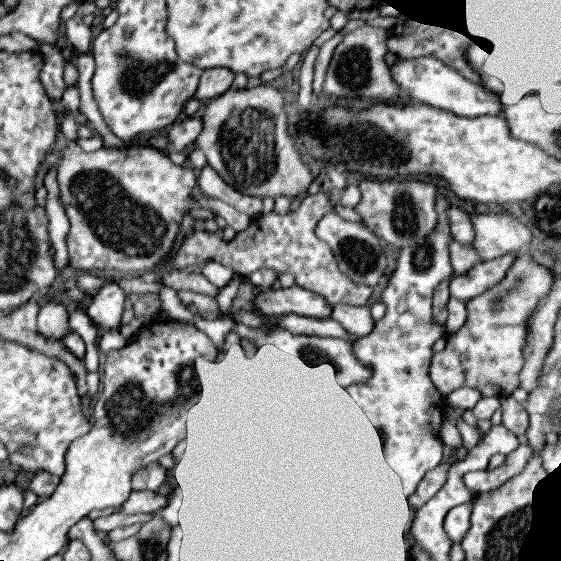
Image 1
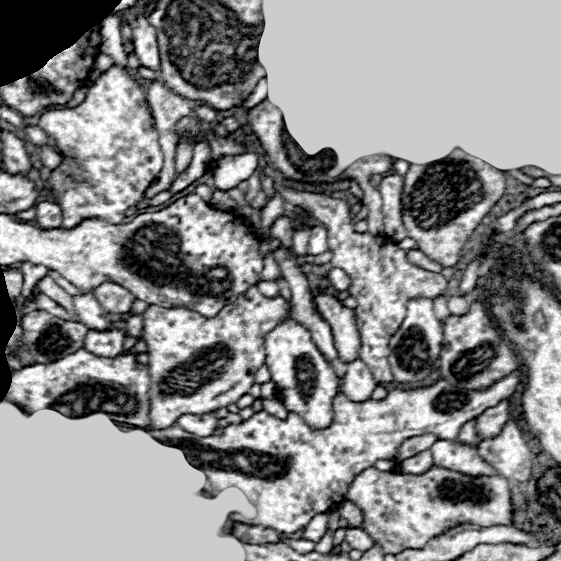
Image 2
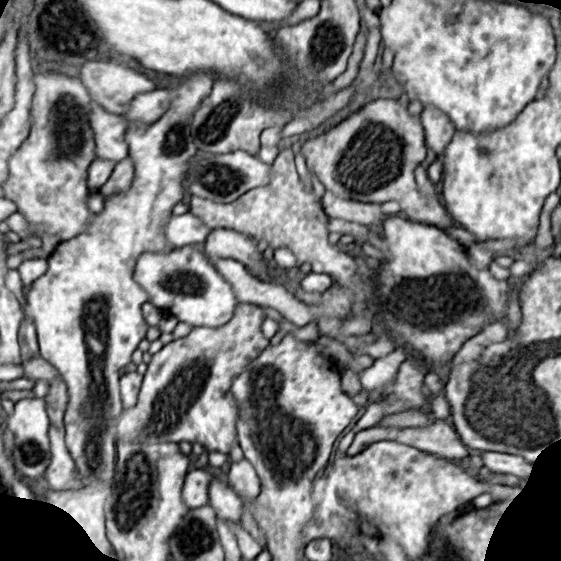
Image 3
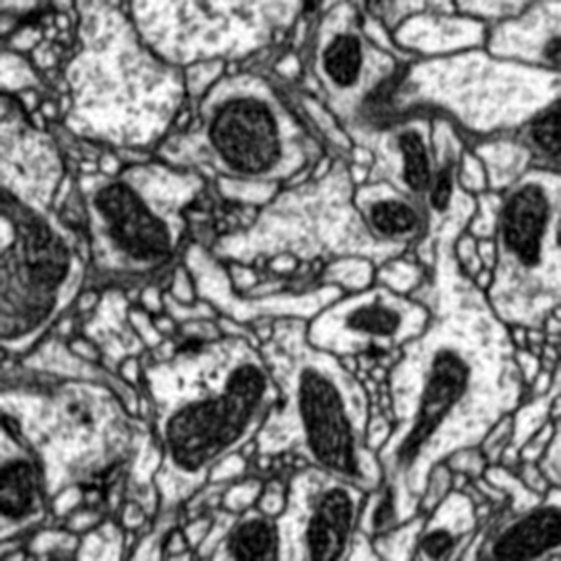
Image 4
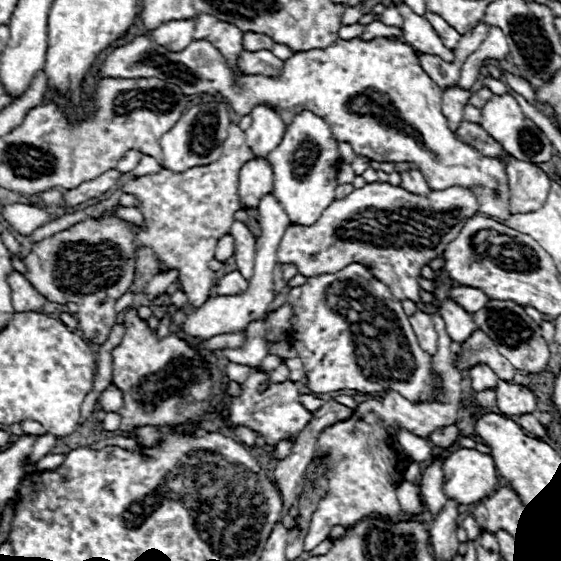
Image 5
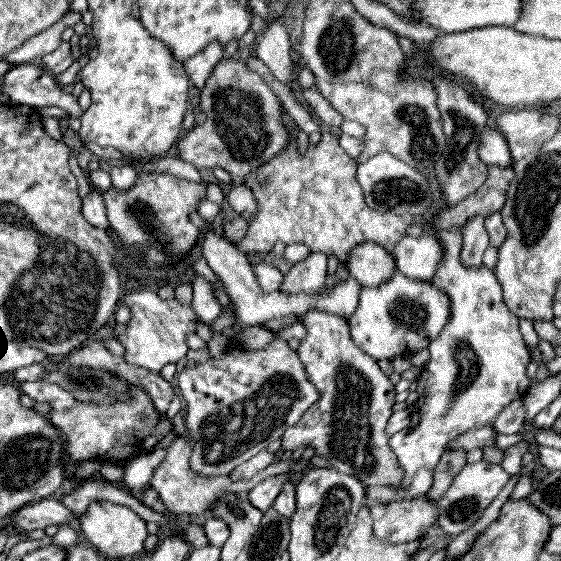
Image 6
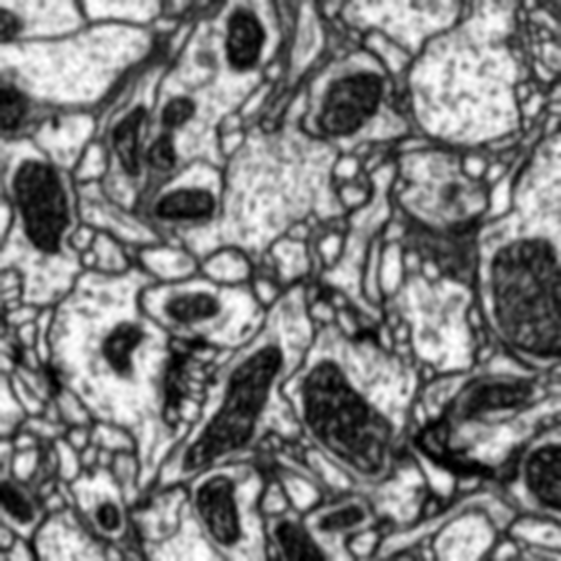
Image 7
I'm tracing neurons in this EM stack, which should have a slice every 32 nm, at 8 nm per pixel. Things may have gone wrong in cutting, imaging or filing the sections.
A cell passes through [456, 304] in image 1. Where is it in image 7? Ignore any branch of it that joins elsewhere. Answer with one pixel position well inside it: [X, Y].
[80, 240]

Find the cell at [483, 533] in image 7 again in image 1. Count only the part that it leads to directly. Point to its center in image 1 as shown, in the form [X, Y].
[0, 510]

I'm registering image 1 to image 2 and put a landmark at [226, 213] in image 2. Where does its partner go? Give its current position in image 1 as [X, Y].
[142, 336]

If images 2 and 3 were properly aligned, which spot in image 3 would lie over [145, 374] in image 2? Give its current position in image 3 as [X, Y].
[170, 445]

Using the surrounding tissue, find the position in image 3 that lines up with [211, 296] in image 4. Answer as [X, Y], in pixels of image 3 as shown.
[333, 314]

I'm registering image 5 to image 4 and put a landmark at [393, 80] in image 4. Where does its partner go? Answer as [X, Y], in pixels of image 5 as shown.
[58, 111]

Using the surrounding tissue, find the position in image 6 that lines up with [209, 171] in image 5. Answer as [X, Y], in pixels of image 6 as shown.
[359, 206]

